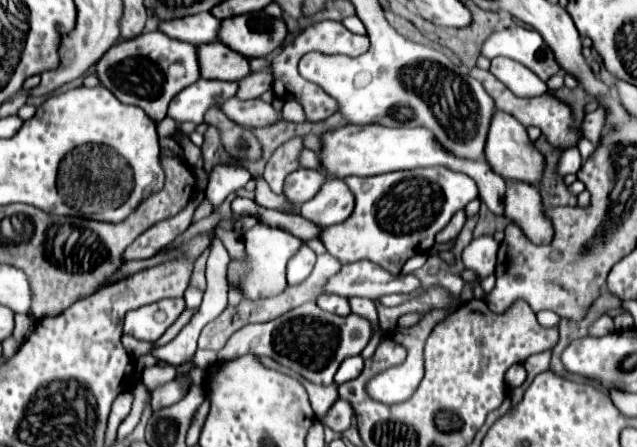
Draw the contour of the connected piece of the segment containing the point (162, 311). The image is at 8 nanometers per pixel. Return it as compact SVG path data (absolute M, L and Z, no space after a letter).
M184 298L158 300L154 304L136 308L126 314L124 334L130 334L146 342L156 342L166 332L166 328L176 322L184 308L186 308Z

